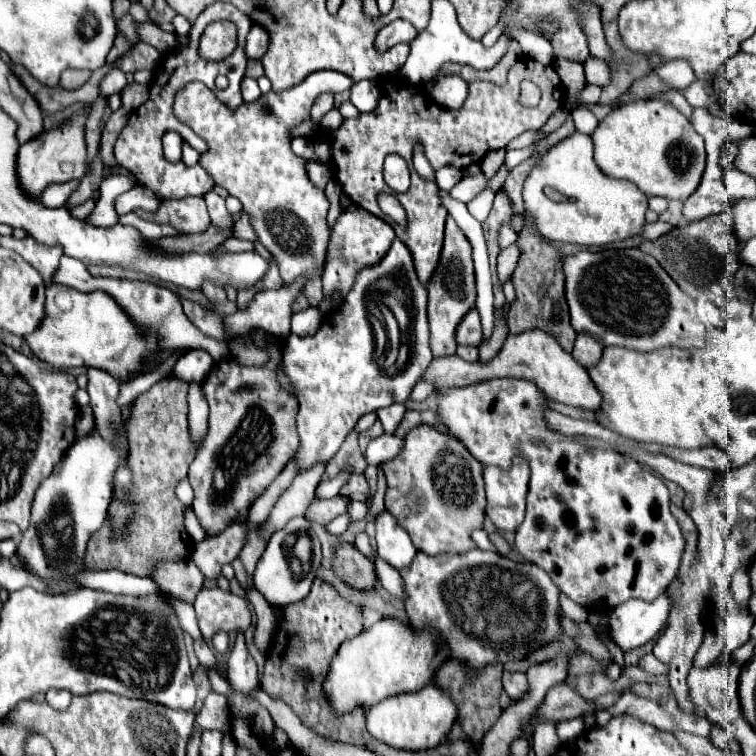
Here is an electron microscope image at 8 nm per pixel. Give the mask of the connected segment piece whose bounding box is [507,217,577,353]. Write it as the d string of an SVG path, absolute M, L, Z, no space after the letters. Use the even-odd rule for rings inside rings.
M525 217L525 229L521 231L517 245L521 249L521 259L519 265L513 272L513 285L515 285L516 297L513 305L509 307L507 313L507 325L511 333L523 333L529 329L541 329L557 339L557 343L571 353L573 341L575 341L575 331L569 323L569 309L565 301L565 289L563 289L563 273L559 269L561 265L561 255L541 239L537 233L535 225Z

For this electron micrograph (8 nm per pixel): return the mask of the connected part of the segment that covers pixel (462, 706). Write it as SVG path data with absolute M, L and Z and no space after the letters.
M449 659L447 663L443 663L435 675L435 685L449 691L453 701L459 707L459 721L463 725L463 731L471 737L475 749L481 744L481 739L485 737L485 733L493 727L493 723L499 719L501 715L501 705L499 705L499 695L503 691L501 685L501 673L503 673L503 665L501 663L491 663L485 665L481 671L471 673L463 661L457 659Z

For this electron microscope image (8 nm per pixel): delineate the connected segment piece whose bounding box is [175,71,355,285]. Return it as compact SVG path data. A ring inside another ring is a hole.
M321 71L311 73L301 85L295 85L291 89L285 89L281 93L269 91L267 95L261 95L255 103L243 103L237 111L227 109L211 89L207 89L203 83L189 83L185 89L181 89L175 97L175 115L179 121L189 125L199 137L203 137L209 143L209 151L201 155L201 165L207 169L207 173L215 179L217 185L225 187L233 197L237 197L243 205L243 211L249 215L249 221L253 225L253 231L261 239L261 245L277 257L277 265L281 271L281 279L285 285L293 283L297 277L313 279L321 275L321 269L325 265L325 249L329 241L329 227L327 227L327 209L329 201L325 197L323 189L317 189L309 177L307 177L307 159L297 157L289 143L289 129L297 127L303 119L309 117L309 109L317 95L321 93L341 93L353 87L353 79L345 77L345 73L333 73L333 71Z

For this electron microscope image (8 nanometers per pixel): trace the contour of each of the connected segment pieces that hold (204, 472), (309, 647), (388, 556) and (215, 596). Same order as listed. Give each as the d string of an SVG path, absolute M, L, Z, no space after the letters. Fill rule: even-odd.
M271 341L263 347L269 355L269 361L263 365L241 365L233 355L225 357L225 361L217 361L209 375L205 377L201 389L205 393L209 405L209 433L203 441L203 447L197 451L191 467L189 481L195 491L193 511L201 521L205 533L221 533L231 519L237 519L239 513L247 511L247 507L273 483L273 479L285 469L287 461L295 455L299 437L295 427L297 415L297 397L293 397L287 389L277 381L277 371L281 367L281 343Z
M315 577L311 591L305 599L301 599L295 605L289 605L283 609L279 625L277 625L277 633L273 637L273 645L267 653L267 663L265 663L265 671L261 677L261 689L265 693L269 693L275 699L283 699L287 705L293 707L293 711L301 717L301 721L311 727L315 733L327 737L327 739L335 739L335 741L343 741L343 743L355 743L359 747L373 747L373 741L377 741L375 737L371 737L365 729L365 711L361 707L353 709L351 713L345 715L337 715L323 691L323 681L329 673L329 665L331 659L335 657L339 645L347 639L357 637L363 631L363 607L349 603L347 599L343 599L335 587L319 577ZM305 669L309 671L309 681L303 681L295 671Z
M383 511L375 519L375 539L377 539L377 553L395 569L407 567L413 557L417 555L415 545L409 541L409 533L399 525L389 511Z
M201 589L193 603L199 619L199 627L205 639L211 639L217 631L249 629L251 611L247 599L221 589Z

